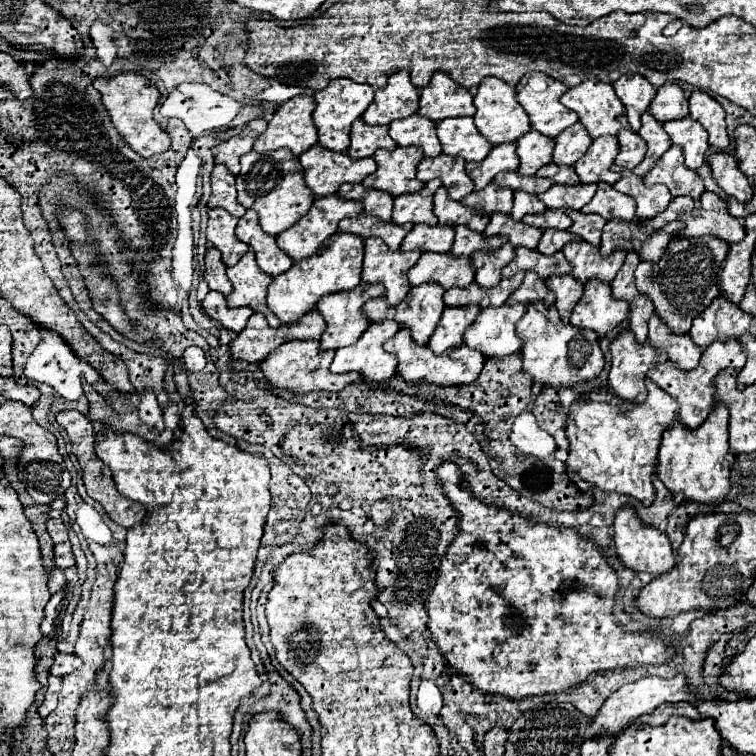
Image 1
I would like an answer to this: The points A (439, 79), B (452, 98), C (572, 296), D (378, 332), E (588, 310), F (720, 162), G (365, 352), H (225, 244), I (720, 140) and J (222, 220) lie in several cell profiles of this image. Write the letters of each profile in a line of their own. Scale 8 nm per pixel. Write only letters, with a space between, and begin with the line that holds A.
A B
C
D G
E
F
H J
I

